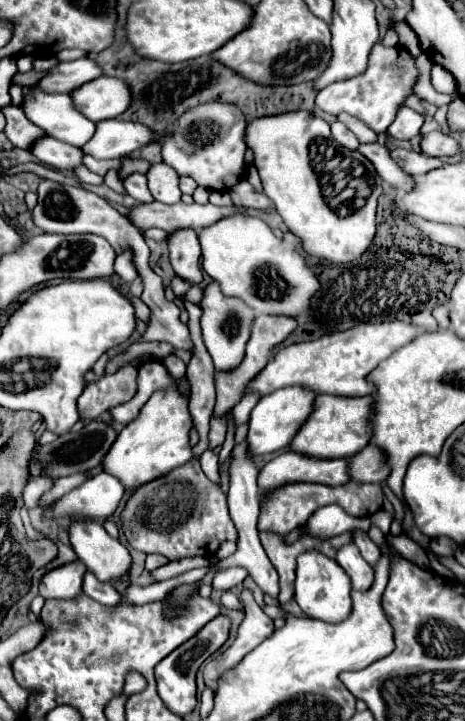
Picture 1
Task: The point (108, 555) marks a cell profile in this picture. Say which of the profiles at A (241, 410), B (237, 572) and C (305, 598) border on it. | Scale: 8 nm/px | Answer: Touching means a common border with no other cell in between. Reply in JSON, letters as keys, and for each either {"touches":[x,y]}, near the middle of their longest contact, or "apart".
{"A":"apart","B":"apart","C":"apart"}

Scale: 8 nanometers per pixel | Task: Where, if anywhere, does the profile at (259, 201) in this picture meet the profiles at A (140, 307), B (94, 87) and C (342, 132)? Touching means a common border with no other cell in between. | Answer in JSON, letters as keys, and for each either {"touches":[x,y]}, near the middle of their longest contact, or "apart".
{"A":"apart","B":"apart","C":"apart"}

